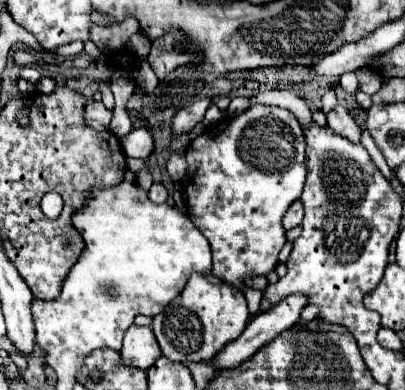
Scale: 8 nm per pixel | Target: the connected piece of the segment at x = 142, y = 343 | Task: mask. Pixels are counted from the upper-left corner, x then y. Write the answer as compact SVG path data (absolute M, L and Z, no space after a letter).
M133 324L125 332L123 346L121 346L119 354L121 354L123 362L127 362L127 366L147 370L161 356L161 348L159 348L151 328Z

